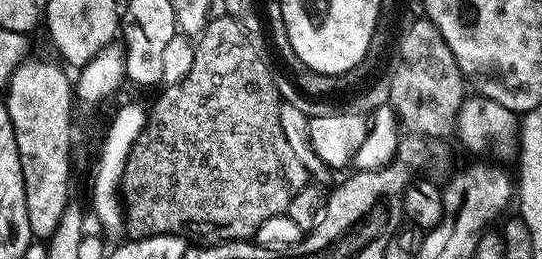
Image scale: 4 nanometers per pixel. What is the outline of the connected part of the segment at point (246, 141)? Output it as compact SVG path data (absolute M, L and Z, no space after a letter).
M212 16L199 34L195 45L195 58L179 86L171 85L146 110L147 124L129 151L124 174L121 175L119 191L123 205L123 224L128 238L141 237L181 237L192 239L200 237L203 243L222 243L224 241L245 241L254 238L256 231L265 223L265 219L284 216L286 209L293 202L293 197L309 183L307 169L299 158L297 150L291 146L292 138L282 130L279 104L279 89L275 86L275 77L271 74L272 66L261 54L253 49L241 26L231 17Z

